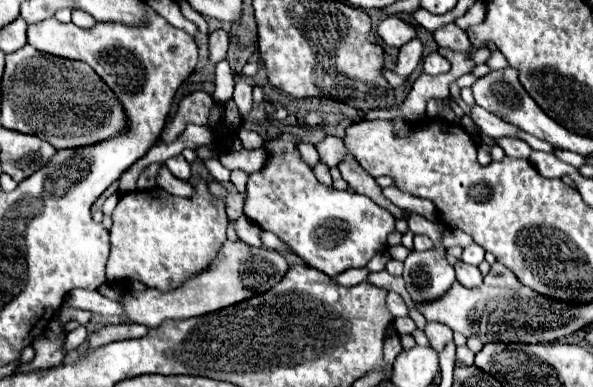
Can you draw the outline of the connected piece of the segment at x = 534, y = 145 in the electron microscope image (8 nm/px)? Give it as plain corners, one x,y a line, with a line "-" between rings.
519,131
517,137
528,143
528,145
534,150
539,150
548,153
553,153
555,150
553,146
550,146
550,144
548,144
548,142
540,140
535,136
528,134
527,132

